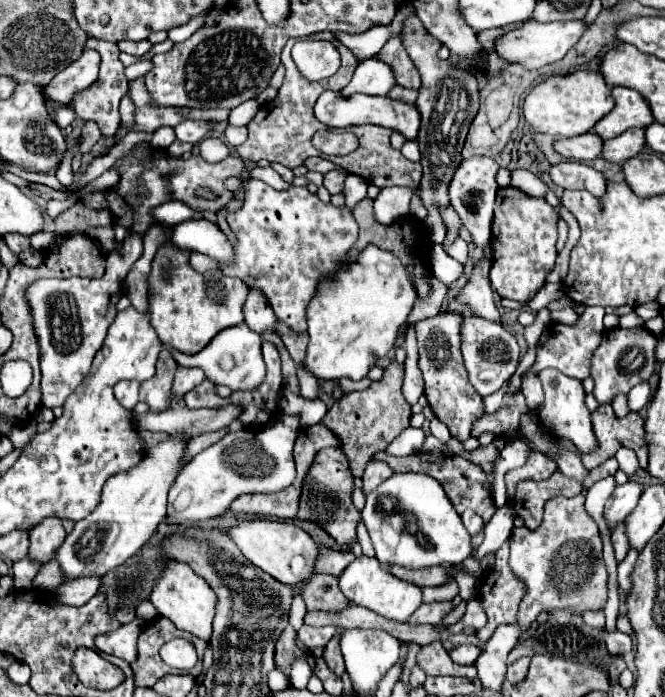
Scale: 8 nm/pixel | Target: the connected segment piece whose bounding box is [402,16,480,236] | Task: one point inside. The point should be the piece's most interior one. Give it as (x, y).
(448, 101)

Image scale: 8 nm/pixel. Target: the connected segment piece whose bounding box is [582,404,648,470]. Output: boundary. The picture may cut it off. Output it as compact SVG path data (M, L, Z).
M600 404L592 412L592 428L598 438L598 448L594 452L584 452L582 462L588 470L602 464L602 460L608 460L616 454L618 448L626 446L632 448L638 454L640 466L648 466L648 448L644 438L644 420L640 414L630 412L622 418L614 414L612 404Z

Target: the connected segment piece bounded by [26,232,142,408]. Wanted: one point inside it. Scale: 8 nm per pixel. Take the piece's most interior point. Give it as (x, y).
(71, 316)

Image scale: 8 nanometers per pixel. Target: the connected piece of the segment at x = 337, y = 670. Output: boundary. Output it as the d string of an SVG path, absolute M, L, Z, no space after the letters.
M332 638L330 644L326 644L322 658L326 660L328 668L330 668L338 678L342 678L342 674L344 674L344 660L342 660L342 654L340 654L338 638Z

